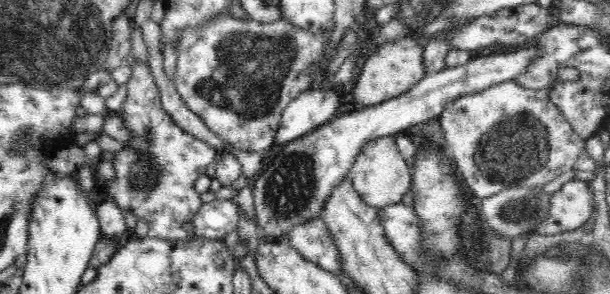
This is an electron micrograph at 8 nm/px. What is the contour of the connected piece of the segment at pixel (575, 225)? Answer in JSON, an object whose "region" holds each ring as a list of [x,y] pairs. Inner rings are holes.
{"region":[[[575,178],[570,180],[560,190],[551,194],[551,206],[546,210],[545,218],[537,224],[537,234],[553,235],[579,230],[593,216],[593,198],[594,195],[591,194],[591,187],[587,181]]]}

